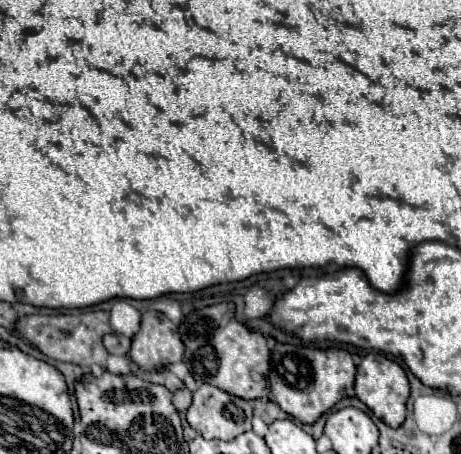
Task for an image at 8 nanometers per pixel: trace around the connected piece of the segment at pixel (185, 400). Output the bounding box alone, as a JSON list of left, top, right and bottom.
[174,388,192,414]

